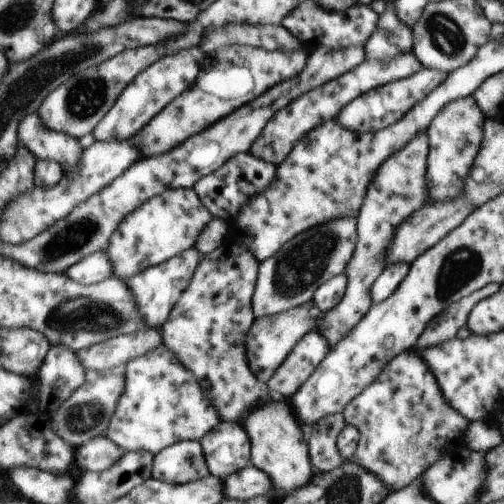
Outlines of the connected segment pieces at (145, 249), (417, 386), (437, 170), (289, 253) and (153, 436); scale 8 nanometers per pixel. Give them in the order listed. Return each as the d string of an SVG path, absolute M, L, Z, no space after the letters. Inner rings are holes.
M193 188L170 189L153 196L123 218L110 237L105 251L114 270L112 274L125 281L146 268L164 264L166 260L193 247L212 217Z
M412 349L389 360L380 376L352 398L342 414L360 433L351 460L380 476L392 491L412 484L430 464L440 460L438 452L464 450L464 434L470 426L470 421L448 404L433 372Z
M472 96L450 102L430 123L427 128L429 153L428 168L426 168L426 176L428 176L426 188L428 188L430 202L444 202L460 196L464 188L464 180L480 148L482 122L484 122L484 114L480 112L480 107Z
M338 218L293 236L278 252L259 263L258 280L254 289L252 308L254 316L274 316L313 300L314 292L327 280L345 272L356 246L358 230L354 218Z
M164 344L131 360L124 369L124 392L105 432L124 451L147 450L155 455L178 441L199 441L220 422L218 408L212 406L200 384Z

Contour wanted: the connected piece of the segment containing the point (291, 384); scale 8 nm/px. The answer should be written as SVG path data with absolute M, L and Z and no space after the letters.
M317 330L306 334L267 382L269 391L277 397L291 399L306 379L312 376L318 364L326 358L328 351L326 338L322 338Z

